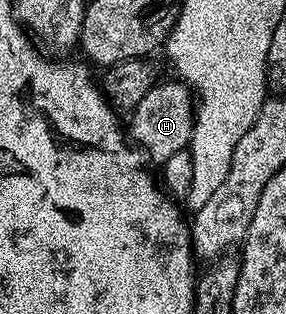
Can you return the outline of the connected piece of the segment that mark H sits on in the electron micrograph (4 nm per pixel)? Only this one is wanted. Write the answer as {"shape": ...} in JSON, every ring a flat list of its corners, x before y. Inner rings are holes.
{"shape":[[160,81,151,86,149,92,145,92,145,96,141,96,141,100,129,114,129,118,131,118,130,141,140,151,147,150,148,156,156,164,167,162,169,156,173,156,173,152,188,149,191,145,191,133,195,127,196,103,193,101,193,91,186,82,174,81]]}

